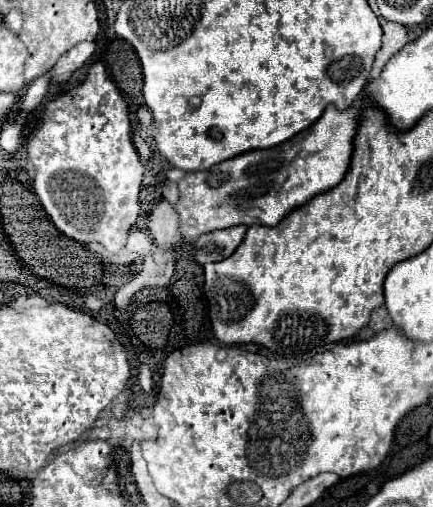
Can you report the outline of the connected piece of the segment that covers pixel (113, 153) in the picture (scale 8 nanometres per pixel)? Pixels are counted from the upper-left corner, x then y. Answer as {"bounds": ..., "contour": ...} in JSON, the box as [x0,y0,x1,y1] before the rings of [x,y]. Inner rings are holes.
{"bounds":[26,61,144,252],"contour":[[[96,61],[90,66],[88,76],[80,86],[46,104],[42,122],[30,138],[26,152],[36,170],[34,192],[40,200],[40,206],[46,210],[60,232],[78,242],[100,242],[108,252],[118,252],[126,246],[128,230],[130,226],[134,226],[140,214],[138,196],[144,168],[132,144],[132,122],[128,104],[112,82],[103,62]],[[124,130],[126,136],[130,134],[130,138],[120,138],[120,132]]]}

